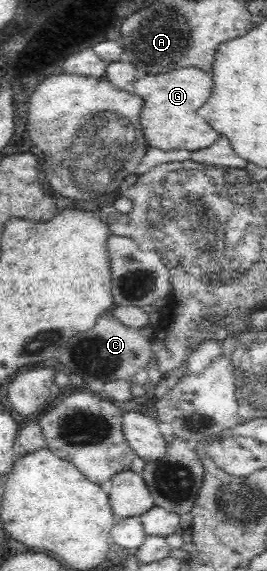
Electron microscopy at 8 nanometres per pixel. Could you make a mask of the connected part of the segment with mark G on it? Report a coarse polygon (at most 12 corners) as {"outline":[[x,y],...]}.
{"outline":[[195,66],[136,79],[150,147],[205,148],[198,114],[214,75]]}

